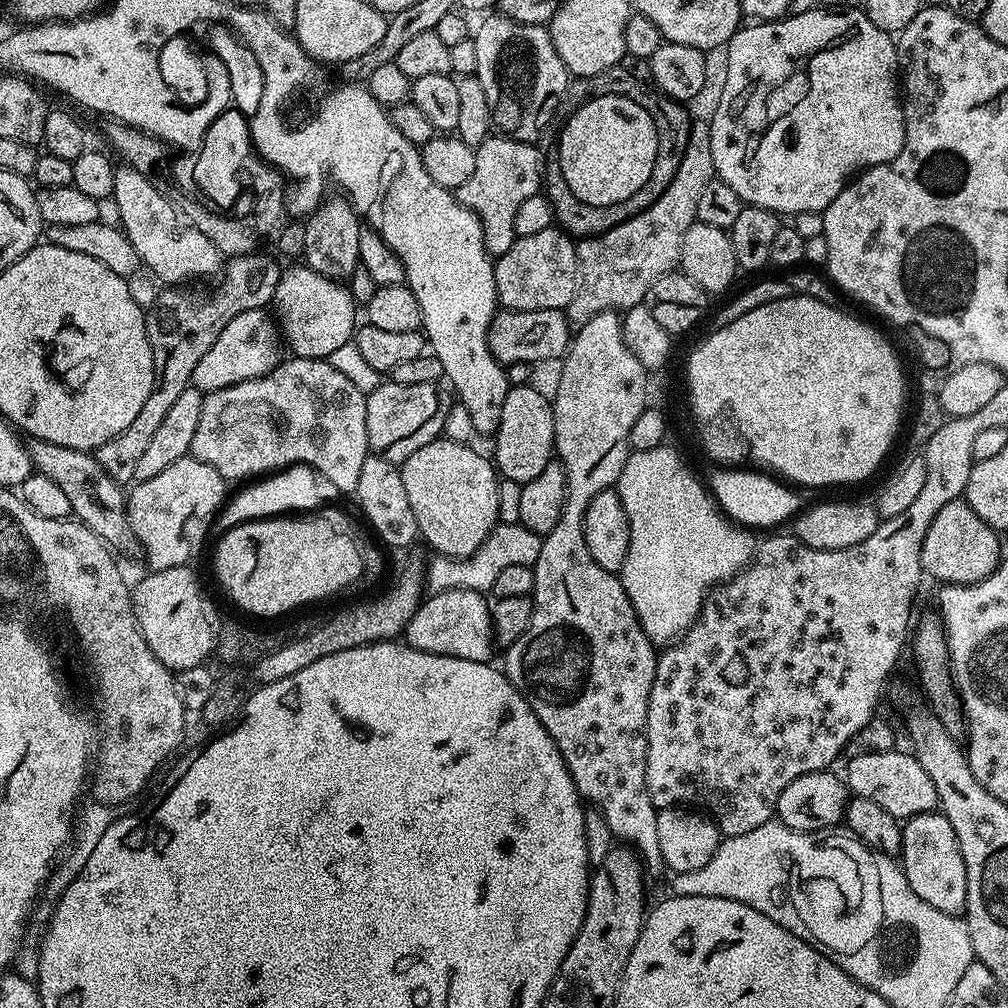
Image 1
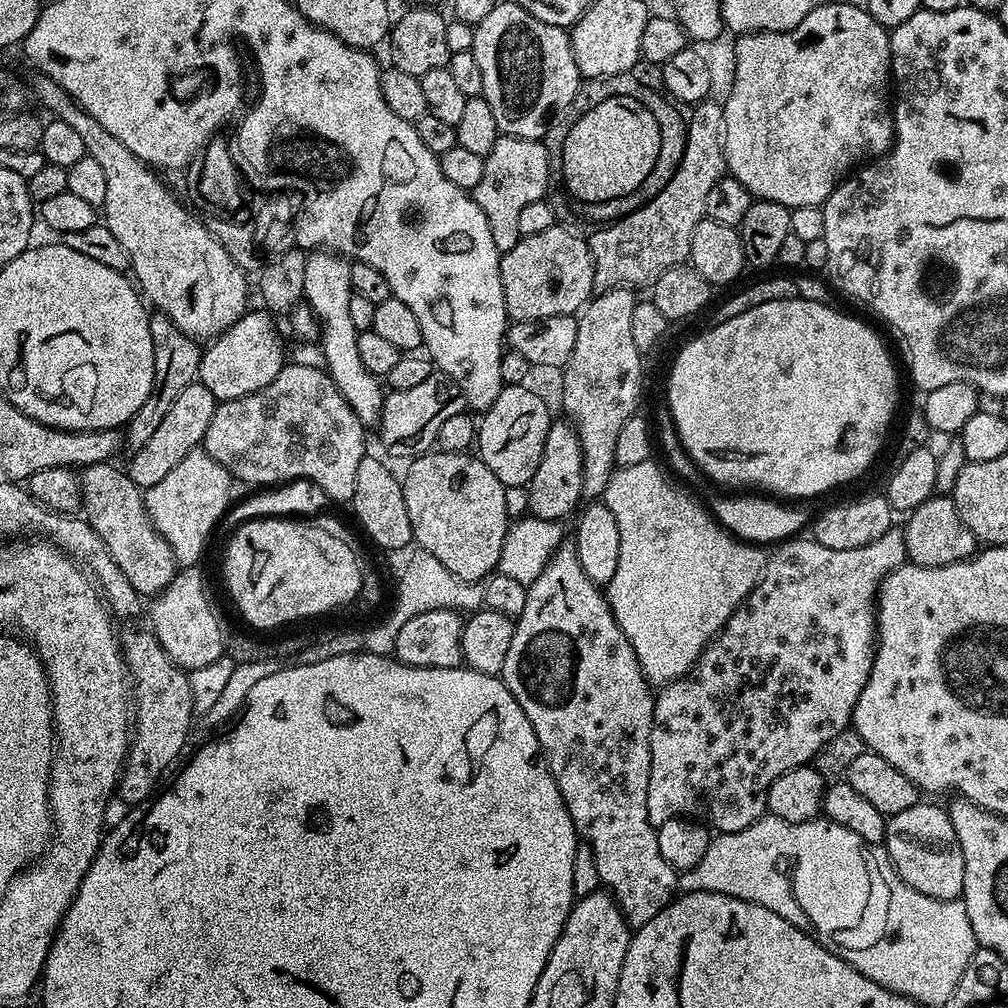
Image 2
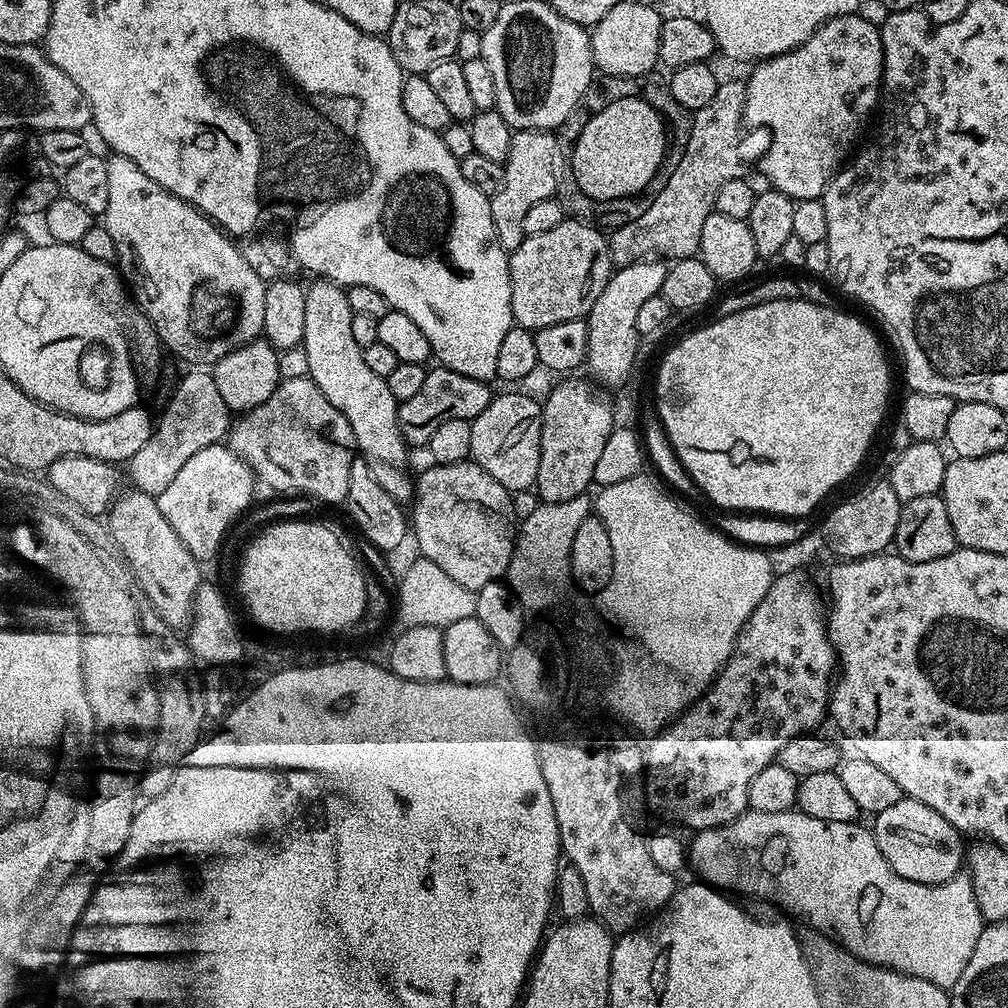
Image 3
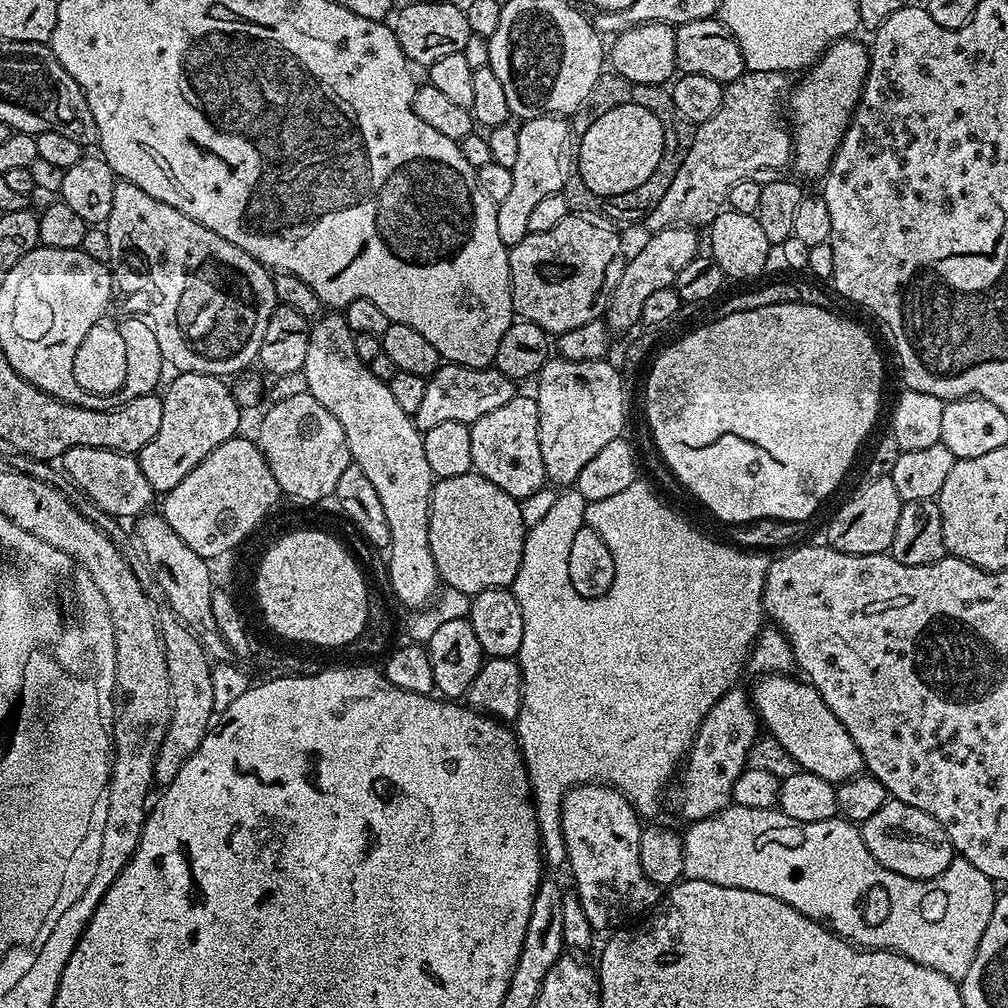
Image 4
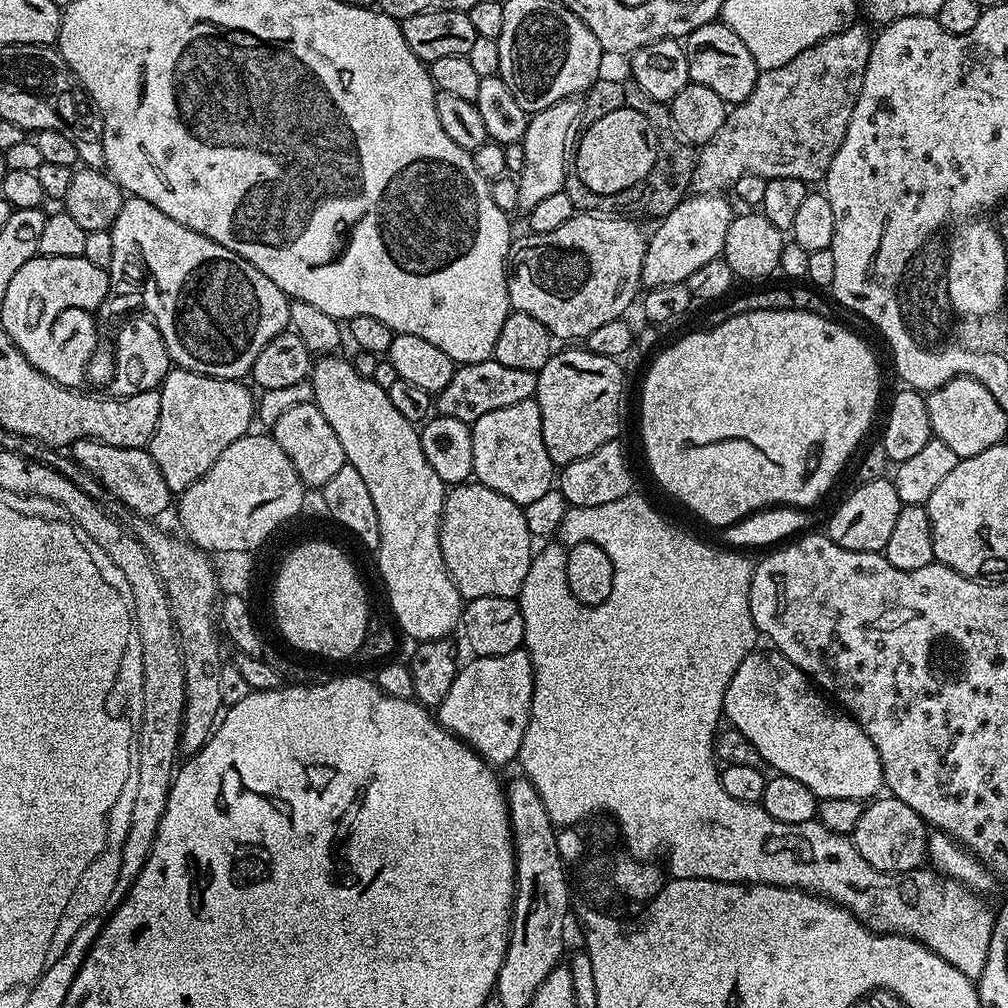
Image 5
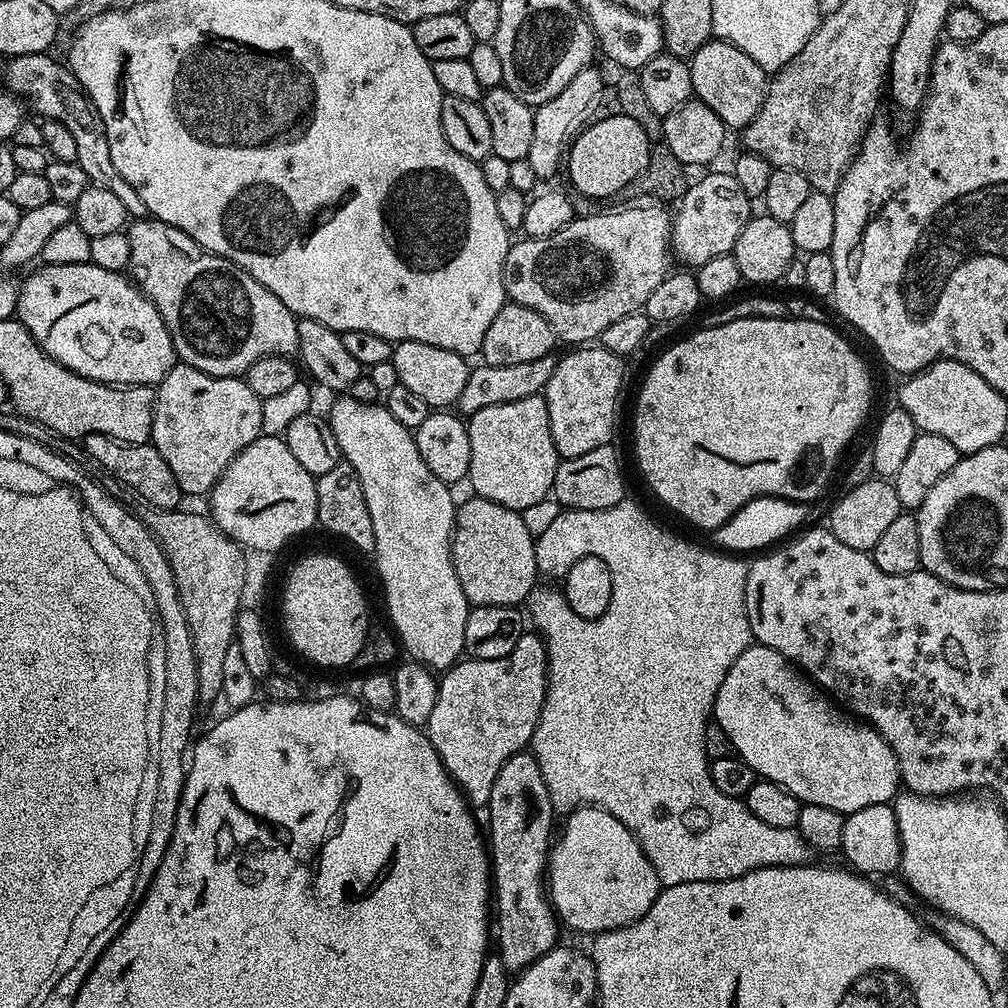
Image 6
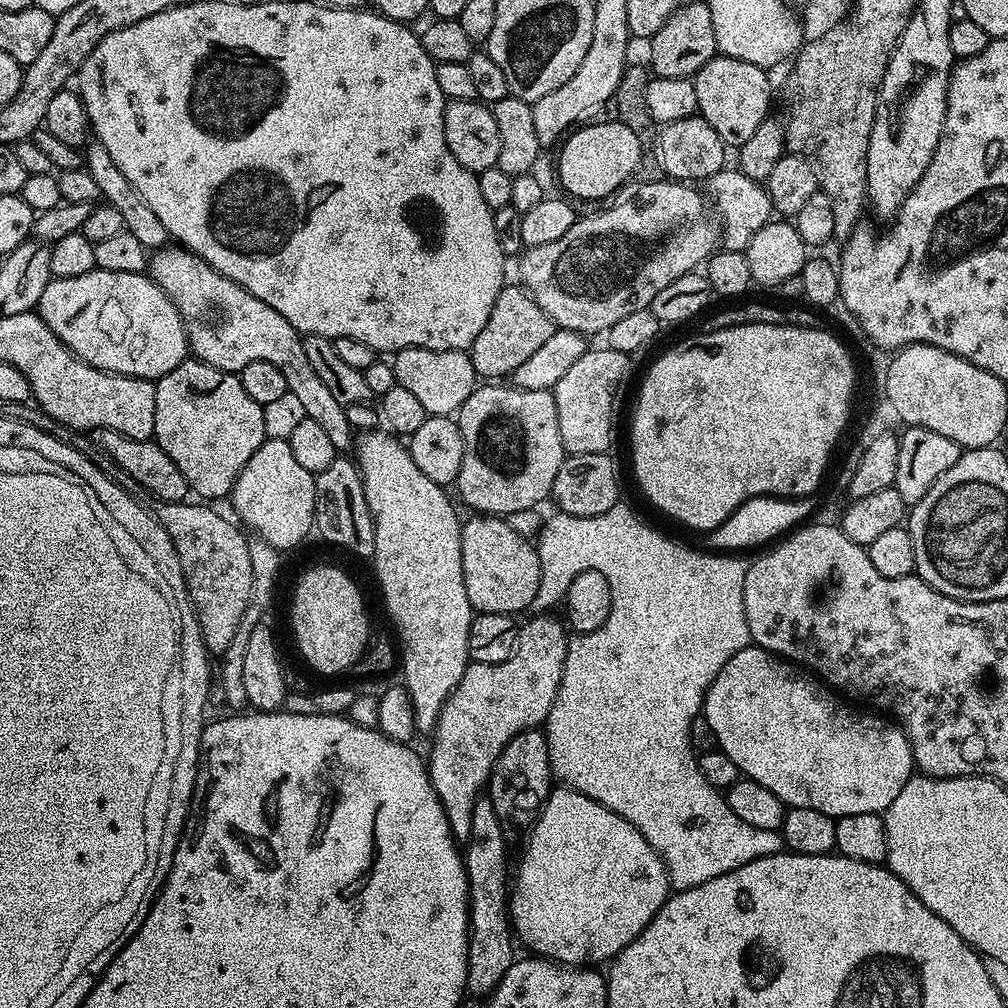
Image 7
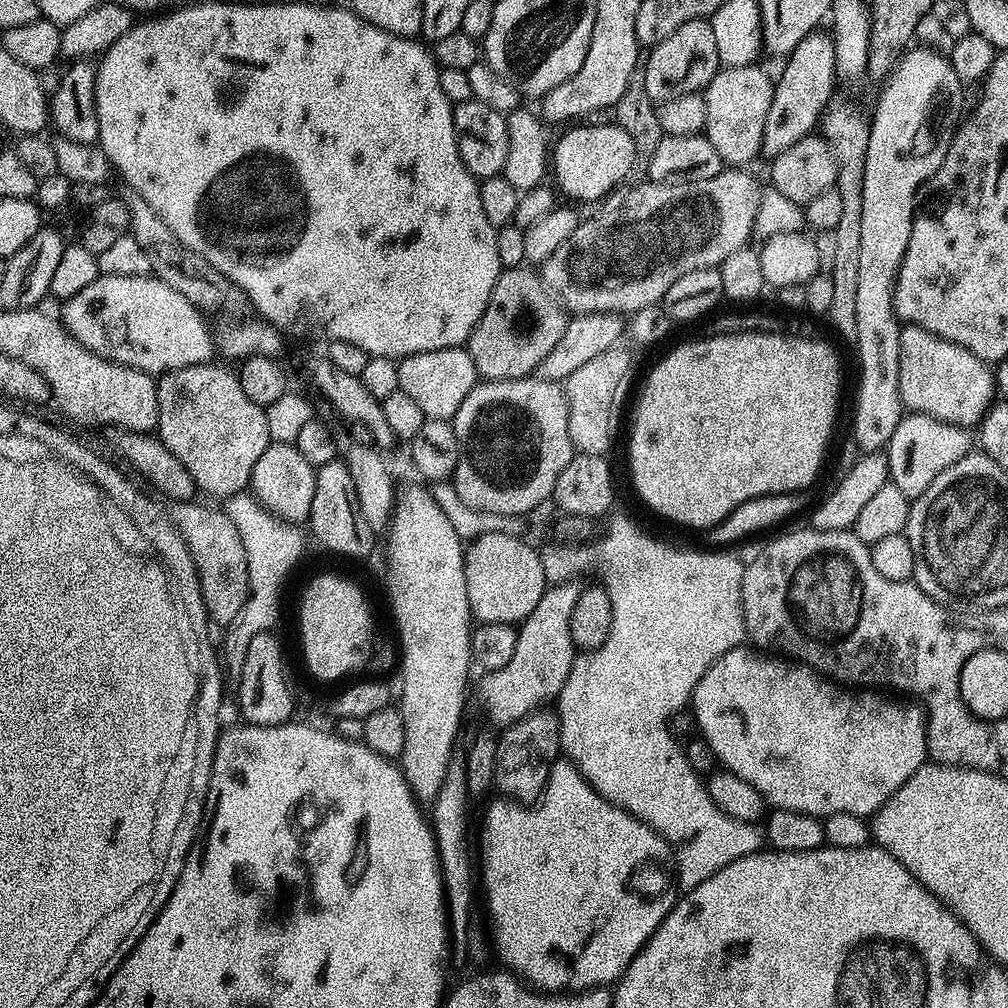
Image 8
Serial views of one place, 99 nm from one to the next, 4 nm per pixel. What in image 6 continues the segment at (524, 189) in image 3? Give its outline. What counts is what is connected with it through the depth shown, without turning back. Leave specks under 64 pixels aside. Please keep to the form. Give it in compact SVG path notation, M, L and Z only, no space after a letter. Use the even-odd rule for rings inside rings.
M589 66L578 70L574 78L570 78L569 84L554 94L550 102L537 104L534 108L534 139L530 142L530 154L528 161L534 169L537 181L548 180L556 171L561 171L566 160L566 149L570 144L568 128L572 128L583 116L587 117L592 111L594 102L598 102L598 94L606 87L606 80L596 66Z

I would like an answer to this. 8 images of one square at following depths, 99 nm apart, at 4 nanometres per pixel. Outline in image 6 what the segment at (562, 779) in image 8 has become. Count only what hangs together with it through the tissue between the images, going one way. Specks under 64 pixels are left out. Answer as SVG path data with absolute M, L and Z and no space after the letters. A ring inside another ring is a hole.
M581 806L572 809L567 813L564 829L559 829L558 835L555 837L554 843L548 853L548 871L546 873L546 891L549 900L552 902L552 909L556 911L556 918L560 921L565 929L573 928L576 932L592 932L591 934L599 934L609 932L615 928L627 928L633 924L638 918L642 918L646 914L646 910L650 910L650 906L654 906L654 902L658 898L662 887L658 874L654 870L654 866L650 864L650 858L646 858L644 847L634 838L634 834L630 830L626 830L626 826L622 826L620 817L612 816L603 808L594 808L591 806Z

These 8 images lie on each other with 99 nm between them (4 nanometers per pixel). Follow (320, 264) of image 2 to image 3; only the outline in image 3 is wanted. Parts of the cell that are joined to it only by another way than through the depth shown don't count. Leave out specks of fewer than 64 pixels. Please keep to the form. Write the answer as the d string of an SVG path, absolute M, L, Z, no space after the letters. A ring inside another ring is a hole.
M316 278L305 287L304 297L306 298L306 330L304 331L303 347L306 352L306 362L308 363L307 375L312 377L313 382L326 394L328 401L337 410L342 410L342 418L350 422L350 430L356 439L356 446L359 455L370 466L370 474L378 478L378 486L390 494L399 502L408 502L414 496L414 476L408 473L408 452L409 445L404 442L404 435L400 433L400 413L398 411L398 401L394 394L390 394L390 386L387 380L378 378L366 367L364 361L364 349L354 342L353 327L351 320L353 313L350 310L350 302L346 302L346 291L341 285L335 284L333 280Z

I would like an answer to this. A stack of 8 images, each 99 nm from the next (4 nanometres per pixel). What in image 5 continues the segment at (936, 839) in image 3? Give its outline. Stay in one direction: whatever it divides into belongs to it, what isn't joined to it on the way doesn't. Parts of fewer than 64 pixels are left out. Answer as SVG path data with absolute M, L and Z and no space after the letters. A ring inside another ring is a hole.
M891 794L881 795L864 804L862 818L858 818L858 826L854 826L850 837L852 844L879 872L893 874L912 874L920 863L925 863L928 855L929 825L925 824L917 812L910 810L906 802Z

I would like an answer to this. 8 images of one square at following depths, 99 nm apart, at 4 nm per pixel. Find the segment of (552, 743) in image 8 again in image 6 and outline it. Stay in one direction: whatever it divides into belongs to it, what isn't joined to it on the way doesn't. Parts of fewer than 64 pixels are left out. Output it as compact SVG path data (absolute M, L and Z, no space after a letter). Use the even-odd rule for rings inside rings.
M531 751L514 754L498 770L498 778L494 778L494 790L490 790L490 798L486 805L487 812L486 836L490 841L490 880L494 885L494 942L500 946L498 955L502 966L506 966L509 974L519 974L523 968L542 958L542 954L557 947L559 940L556 939L559 938L560 932L562 933L562 925L556 918L556 911L552 909L552 902L546 891L548 853L554 843L554 809L550 802L550 790L546 790L542 770L538 770L538 762L533 758Z

